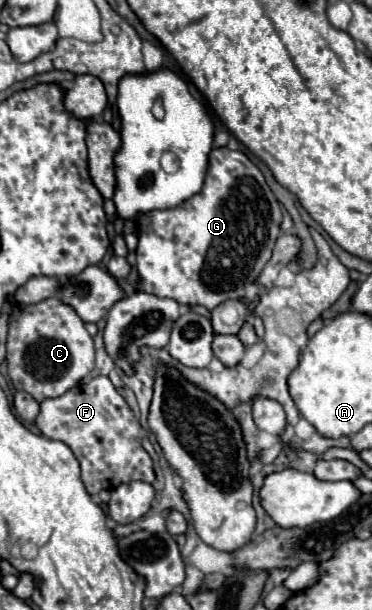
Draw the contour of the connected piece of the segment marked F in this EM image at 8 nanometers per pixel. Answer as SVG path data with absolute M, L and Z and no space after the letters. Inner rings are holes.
M95 377L87 383L79 383L65 395L43 399L39 405L41 411L35 419L37 429L45 437L63 441L71 447L81 463L83 483L91 497L97 497L101 489L115 489L121 483L155 481L153 461L141 445L141 423L107 377Z

